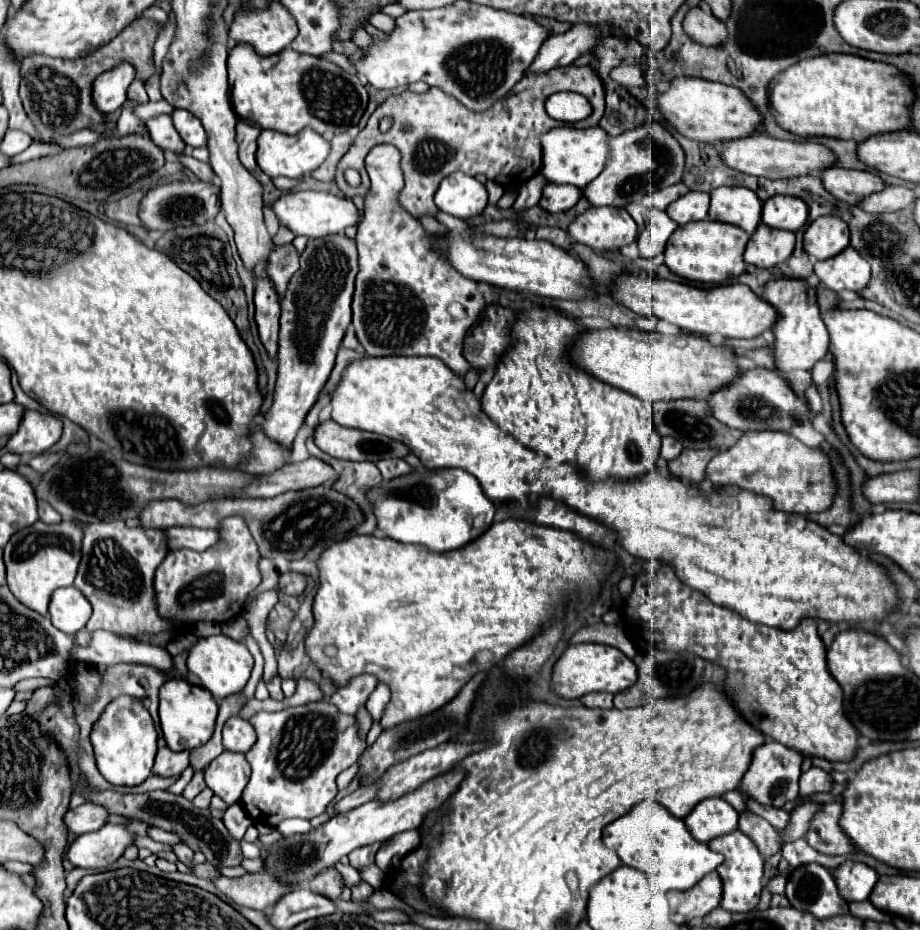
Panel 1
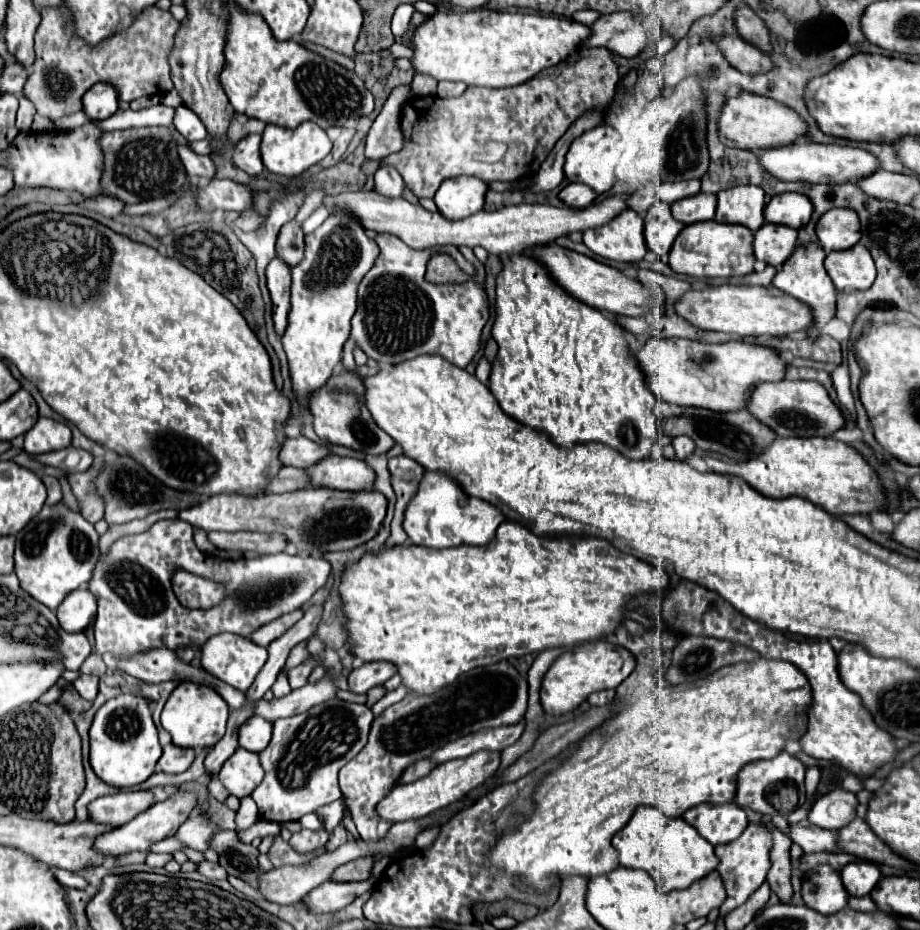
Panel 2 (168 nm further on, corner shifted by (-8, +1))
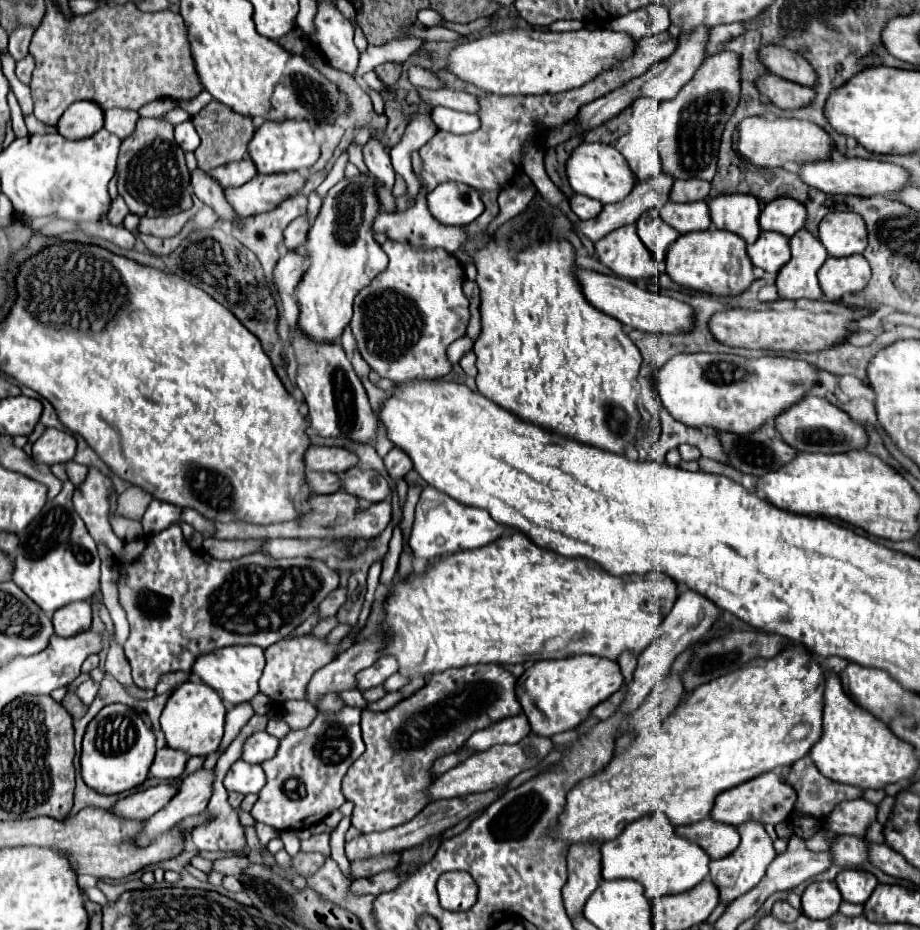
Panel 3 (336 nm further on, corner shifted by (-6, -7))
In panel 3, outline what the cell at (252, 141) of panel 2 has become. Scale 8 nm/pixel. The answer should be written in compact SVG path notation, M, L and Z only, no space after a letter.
M244 158L240 162L232 162L232 164L224 164L224 166L218 166L216 170L208 172L208 176L214 178L222 188L242 186L248 180L252 180L256 174L258 174L256 166L252 166L250 158Z

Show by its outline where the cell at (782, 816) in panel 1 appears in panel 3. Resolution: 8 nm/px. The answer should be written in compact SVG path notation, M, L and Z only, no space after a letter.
M838 836L830 848L834 864L842 868L856 868L868 862L868 840L858 836Z

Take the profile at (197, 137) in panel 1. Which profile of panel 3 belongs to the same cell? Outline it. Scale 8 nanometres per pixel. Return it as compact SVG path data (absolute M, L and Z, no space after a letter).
M186 120L186 122L182 122L182 124L178 124L178 126L174 128L174 138L176 138L178 146L180 146L184 152L194 152L194 150L198 148L198 144L200 144L198 132L196 132L196 128L192 126L190 120Z

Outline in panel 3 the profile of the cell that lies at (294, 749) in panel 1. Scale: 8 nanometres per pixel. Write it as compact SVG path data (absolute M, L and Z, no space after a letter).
M344 706L338 714L318 714L306 730L290 730L288 736L280 740L276 756L262 764L268 782L252 808L256 822L268 824L280 832L288 828L298 830L310 828L332 810L340 808L346 802L342 778L364 752L360 734L360 710L350 706Z

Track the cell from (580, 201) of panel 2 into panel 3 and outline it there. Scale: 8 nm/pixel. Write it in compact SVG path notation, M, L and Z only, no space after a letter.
M574 194L574 196L570 198L570 208L572 208L572 212L574 212L580 220L590 220L590 218L596 218L596 216L600 214L602 204L596 202L594 198Z

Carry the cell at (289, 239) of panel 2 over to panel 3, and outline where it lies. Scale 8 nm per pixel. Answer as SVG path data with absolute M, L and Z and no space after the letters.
M308 214L298 216L298 218L284 230L284 242L286 242L288 250L294 250L294 248L298 248L300 244L304 244L304 242L306 242L306 236L308 236L308 230L310 230Z

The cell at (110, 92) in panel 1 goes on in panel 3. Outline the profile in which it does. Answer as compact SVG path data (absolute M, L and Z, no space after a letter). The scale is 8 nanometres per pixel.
M74 102L66 108L56 124L56 132L60 132L68 140L82 140L104 126L104 110L94 102Z

